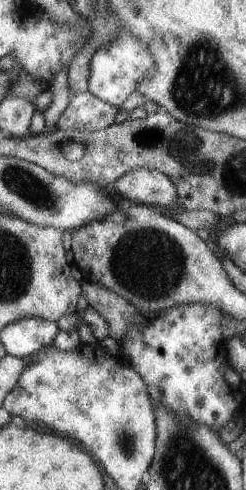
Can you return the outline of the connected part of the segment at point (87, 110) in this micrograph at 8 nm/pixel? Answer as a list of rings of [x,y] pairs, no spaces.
[[[89,91],[70,95],[69,104],[57,121],[57,129],[81,129],[98,131],[115,122],[119,108],[99,100]]]

